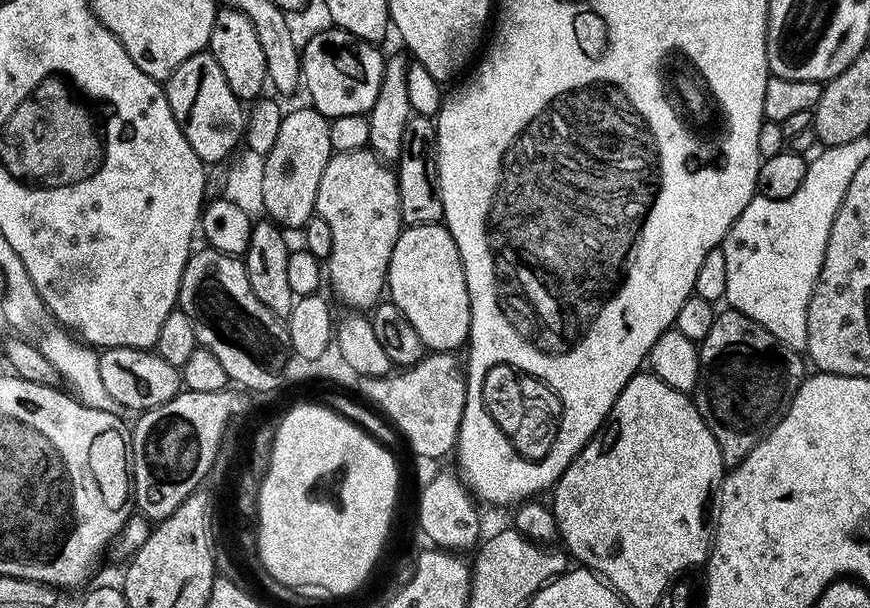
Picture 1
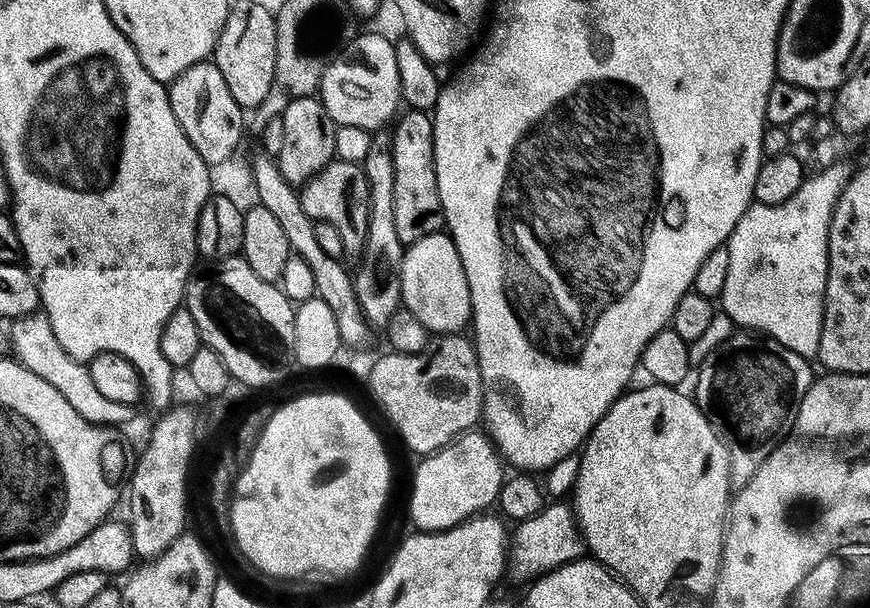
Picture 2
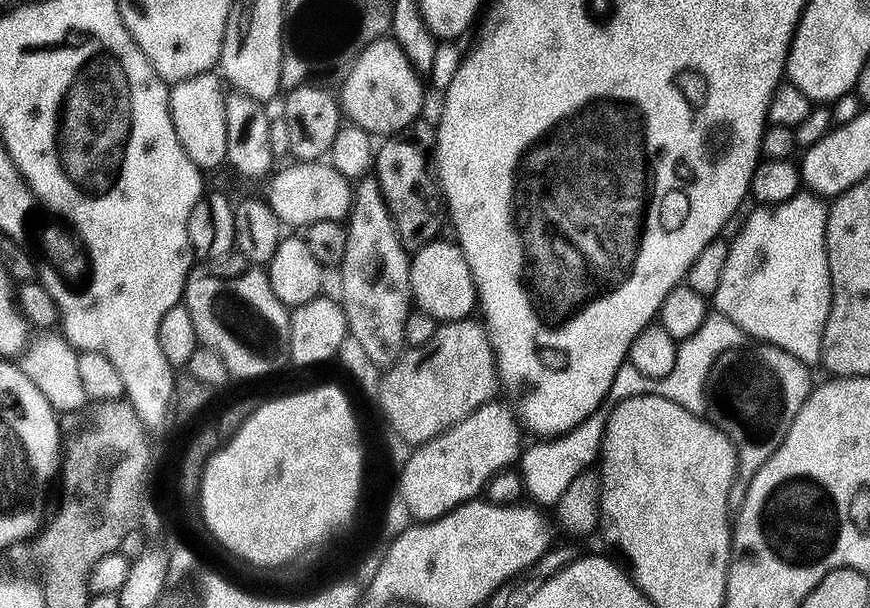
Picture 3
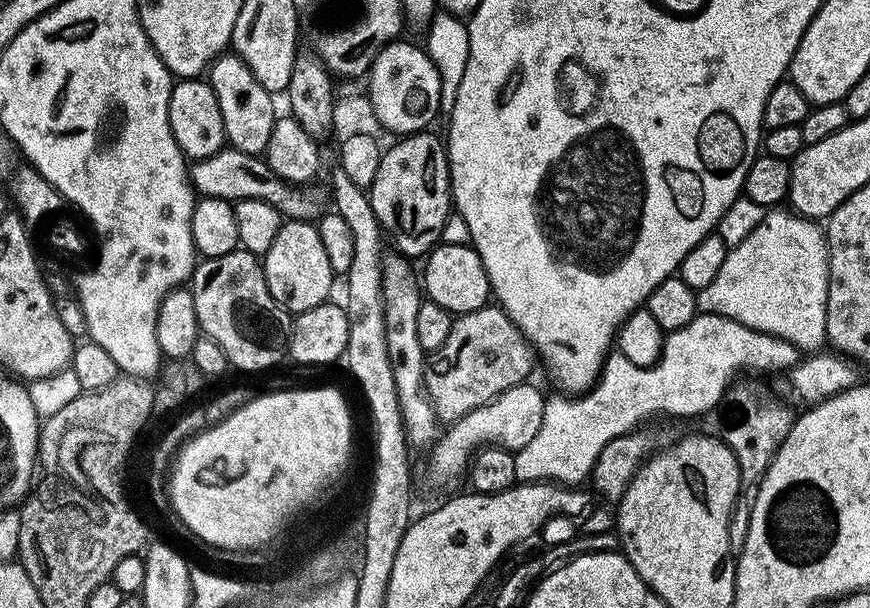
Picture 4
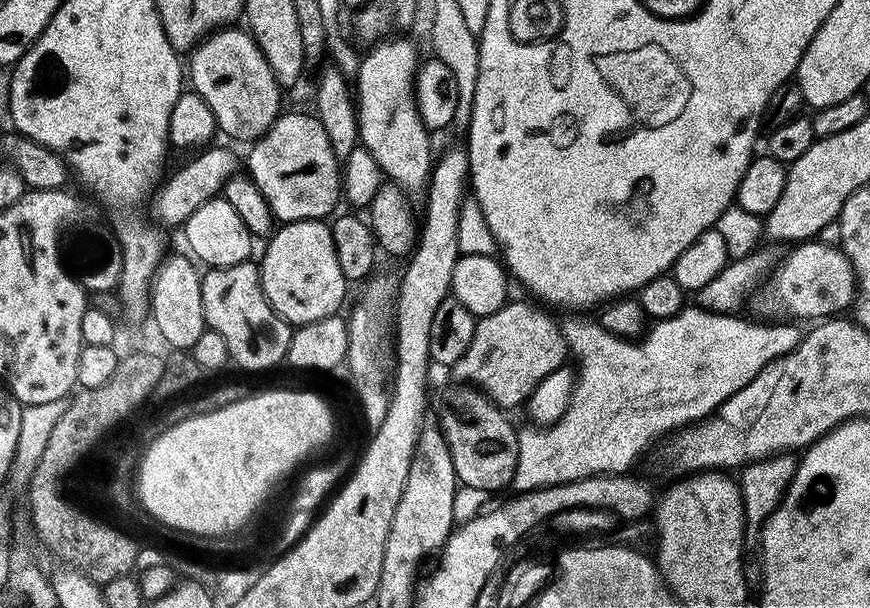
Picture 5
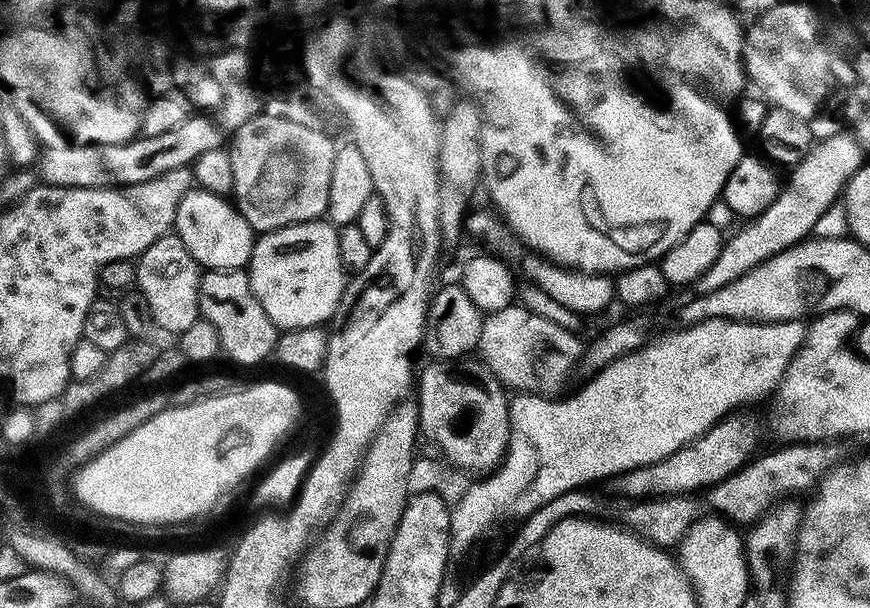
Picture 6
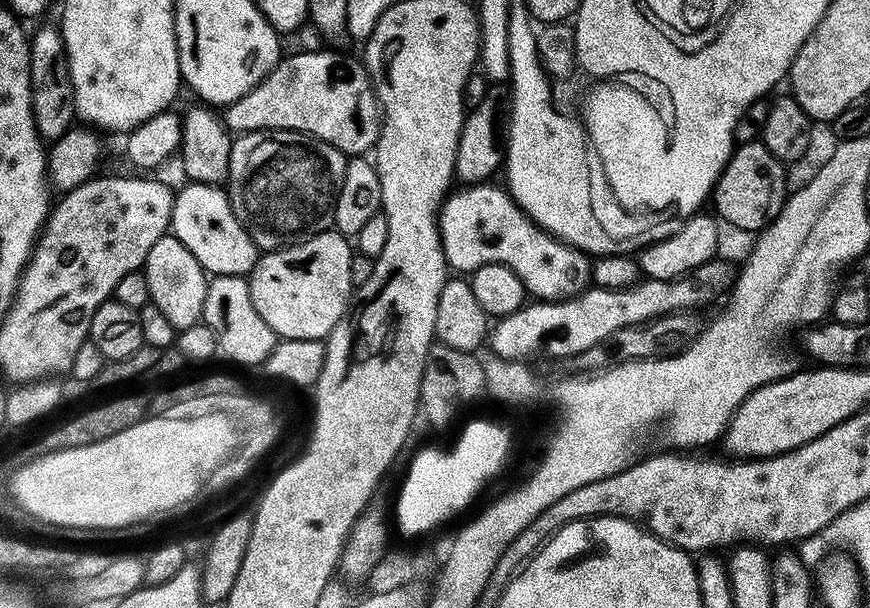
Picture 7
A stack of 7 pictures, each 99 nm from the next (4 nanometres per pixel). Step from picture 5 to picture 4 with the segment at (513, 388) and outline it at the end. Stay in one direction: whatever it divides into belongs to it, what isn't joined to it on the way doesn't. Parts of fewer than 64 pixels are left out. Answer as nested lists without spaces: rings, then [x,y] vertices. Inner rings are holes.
[[[485,306],[453,319],[450,338],[427,357],[425,390],[439,419],[455,422],[515,384],[525,383],[531,377],[532,360],[534,364],[534,349],[518,326],[498,306]]]

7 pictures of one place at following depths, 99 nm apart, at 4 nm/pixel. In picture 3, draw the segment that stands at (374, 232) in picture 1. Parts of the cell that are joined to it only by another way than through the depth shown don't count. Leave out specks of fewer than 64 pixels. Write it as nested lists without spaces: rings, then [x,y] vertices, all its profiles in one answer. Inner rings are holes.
[[[292,162],[289,168],[278,172],[271,177],[272,185],[268,188],[266,199],[281,225],[288,227],[289,224],[292,227],[289,229],[303,230],[314,222],[323,220],[344,222],[349,219],[349,212],[352,211],[354,184],[342,174],[338,174],[338,170],[334,170],[331,163]]]

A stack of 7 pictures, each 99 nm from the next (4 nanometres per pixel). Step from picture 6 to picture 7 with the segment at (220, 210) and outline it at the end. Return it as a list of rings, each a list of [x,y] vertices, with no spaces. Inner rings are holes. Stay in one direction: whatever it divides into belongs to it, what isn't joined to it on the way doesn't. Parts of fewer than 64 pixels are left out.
[[[188,182],[185,185],[181,192],[175,193],[172,202],[171,235],[177,236],[186,250],[198,258],[205,272],[217,276],[247,277],[256,265],[258,245],[234,214],[227,191],[215,184]]]

